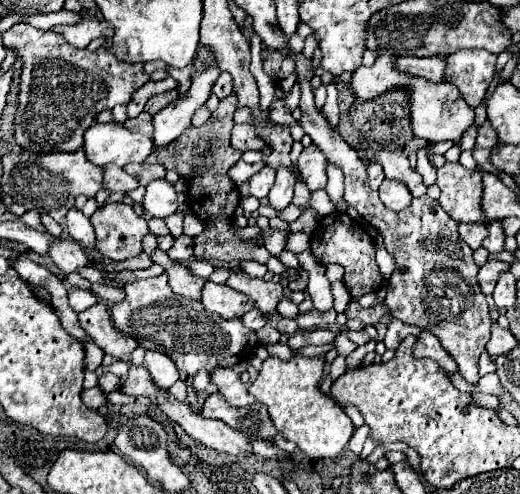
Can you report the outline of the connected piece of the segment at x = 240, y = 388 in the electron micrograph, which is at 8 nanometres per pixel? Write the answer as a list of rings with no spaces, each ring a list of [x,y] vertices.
[[[215,368],[211,372],[211,380],[219,386],[219,392],[231,406],[249,406],[255,402],[255,396],[249,394],[247,384],[243,384],[239,374],[235,374],[231,368]]]

